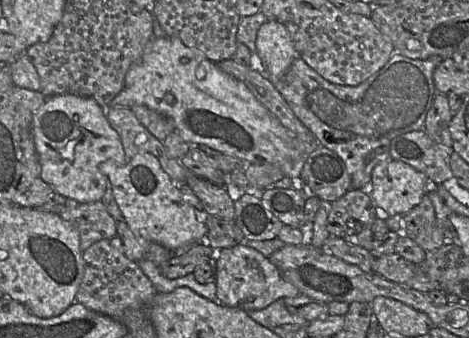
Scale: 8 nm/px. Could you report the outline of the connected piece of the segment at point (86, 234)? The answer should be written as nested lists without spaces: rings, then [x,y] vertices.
[[[67,198],[65,207],[59,214],[79,232],[82,252],[100,240],[117,236],[117,221],[101,200],[80,202]]]

